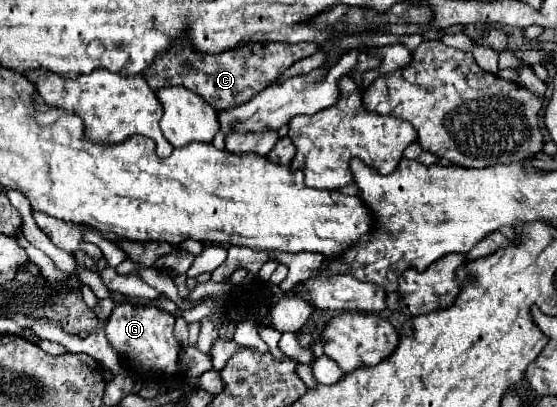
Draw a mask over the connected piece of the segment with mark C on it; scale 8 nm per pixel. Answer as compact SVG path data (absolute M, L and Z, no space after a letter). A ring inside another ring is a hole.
M177 41L175 49L171 49L171 53L163 53L163 57L157 57L155 65L151 65L151 69L147 69L147 73L143 75L153 91L159 85L183 85L193 93L199 93L211 107L221 111L247 103L255 93L263 91L269 83L277 81L295 61L301 61L303 57L315 53L315 49L317 45L311 43L275 43L275 59L253 61L247 53L239 49L219 53L219 57L199 57L199 53L191 49L191 45L183 45L183 41Z

